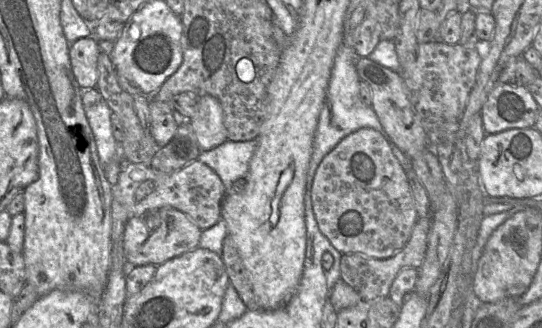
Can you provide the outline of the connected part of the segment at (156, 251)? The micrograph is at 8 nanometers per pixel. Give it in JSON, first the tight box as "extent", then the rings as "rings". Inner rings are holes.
{"extent":[127,207,202,266],"rings":[[[170,207],[160,209],[159,213],[160,225],[134,254],[127,257],[130,266],[159,266],[198,247],[202,230],[187,215]]]}

